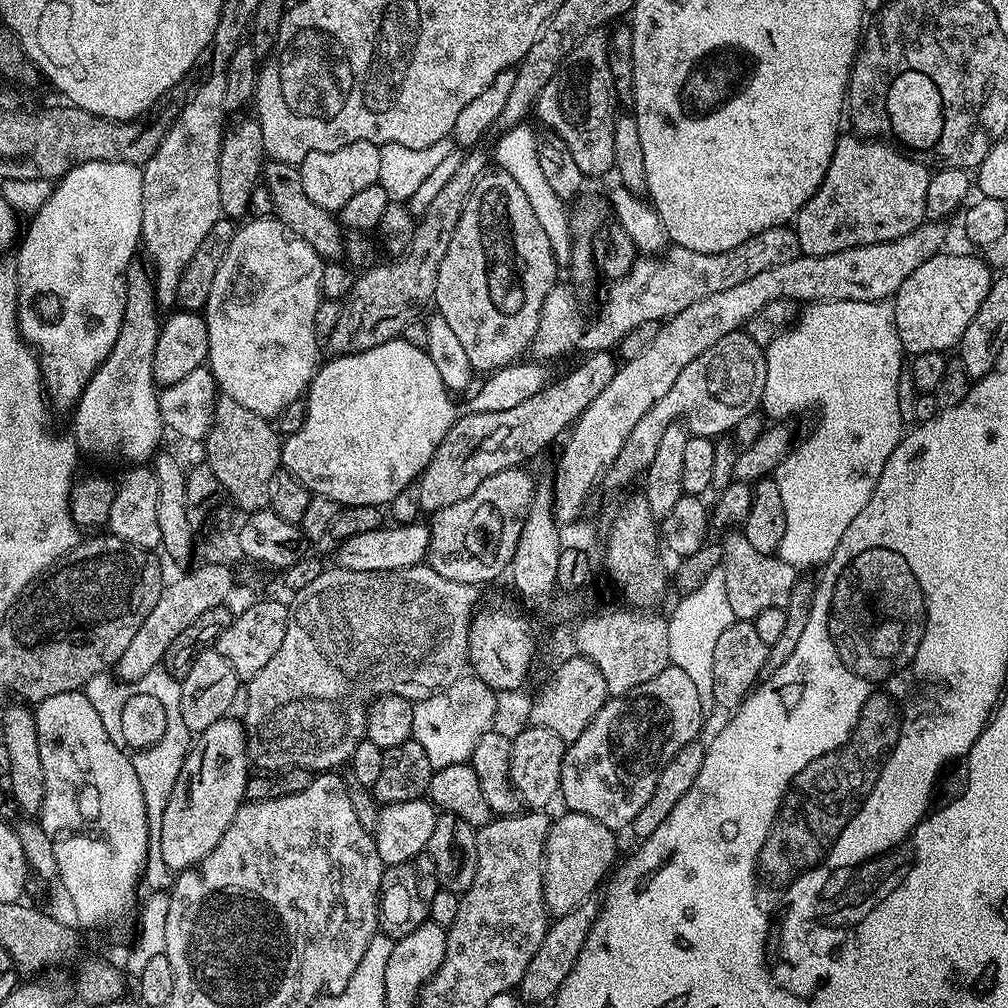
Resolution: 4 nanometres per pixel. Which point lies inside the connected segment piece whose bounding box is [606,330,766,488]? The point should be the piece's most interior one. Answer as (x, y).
(724, 384)

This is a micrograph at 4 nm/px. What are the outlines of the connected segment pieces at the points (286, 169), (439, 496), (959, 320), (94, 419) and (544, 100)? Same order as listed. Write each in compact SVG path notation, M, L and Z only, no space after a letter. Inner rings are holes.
M269 159L262 168L262 186L270 190L275 219L282 221L291 232L298 234L298 238L306 241L321 260L336 262L344 256L345 233L339 219L322 206L310 202L310 198L306 198L302 190L302 174L297 165Z
M591 359L581 360L584 361L573 372L566 373L561 380L553 379L534 396L530 396L528 400L517 407L501 412L468 412L461 415L447 432L446 438L439 443L434 457L417 481L421 511L434 514L439 509L445 509L446 506L452 506L456 502L468 498L486 479L501 473L504 469L519 467L527 463L526 460L546 449L563 431L565 433L584 412L586 406L599 394L602 394L607 387L606 378L596 377L596 368L588 361Z
M941 250L932 256L902 286L894 297L894 322L898 338L909 357L927 352L947 353L959 345L966 326L974 322L978 306L986 302L986 294L994 279L994 272L983 259L963 256L960 252Z
M147 267L128 269L128 293L122 330L110 354L86 382L80 401L74 406L71 435L81 453L113 456L116 460L148 462L157 455L166 429L160 417L160 398L154 378L154 346L161 321L156 320L156 286ZM157 447L157 448L156 448ZM149 459L149 460L148 460Z
M603 35L588 36L562 62L558 74L546 82L546 90L538 98L534 109L545 129L556 132L570 146L578 170L585 178L604 176L614 168L614 122L618 115L618 97L610 74L608 41Z

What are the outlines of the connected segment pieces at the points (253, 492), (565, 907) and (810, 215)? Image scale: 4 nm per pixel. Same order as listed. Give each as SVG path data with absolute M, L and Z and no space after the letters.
M221 395L216 402L212 429L203 441L208 468L214 470L214 478L218 478L221 489L244 514L268 507L270 482L282 468L282 436L268 424L271 423L265 417L254 414L254 410L246 410L242 402L234 402L234 398Z
M565 811L563 815L551 821L544 843L544 905L552 918L570 914L570 910L585 903L600 879L602 884L617 863L617 833L613 829L594 822L594 818L586 818L586 814Z
M859 134L851 135L841 135L836 141L826 178L822 178L818 190L805 202L794 221L798 244L805 256L825 256L854 246L890 242L910 234L925 223L929 165L920 164L887 142Z

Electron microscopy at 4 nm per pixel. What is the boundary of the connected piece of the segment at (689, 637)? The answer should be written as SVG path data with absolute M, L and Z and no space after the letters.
M723 567L716 568L706 577L706 582L693 593L681 595L673 610L672 616L667 617L668 637L670 638L671 667L682 670L694 681L698 690L698 698L708 706L713 703L714 678L712 663L714 662L714 645L722 630L736 620L734 610L730 610L730 601L726 598L726 578Z

